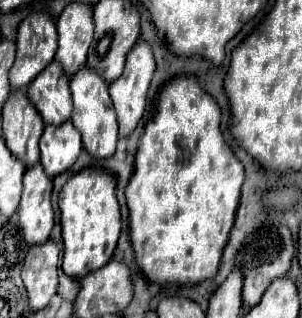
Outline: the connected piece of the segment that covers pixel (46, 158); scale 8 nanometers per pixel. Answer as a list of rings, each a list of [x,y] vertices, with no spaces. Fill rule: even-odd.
[[[71,121],[61,127],[47,125],[41,137],[41,165],[45,173],[53,179],[65,173],[81,153],[81,135],[71,125]]]

